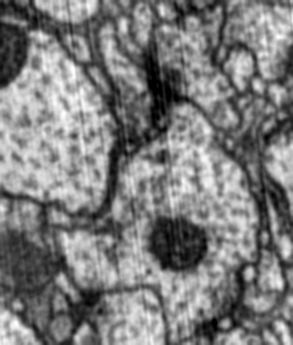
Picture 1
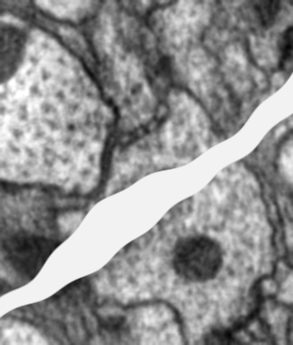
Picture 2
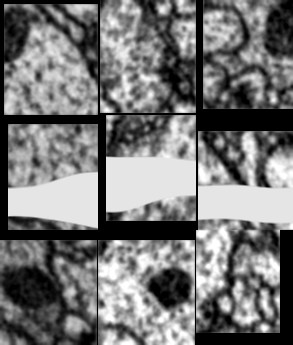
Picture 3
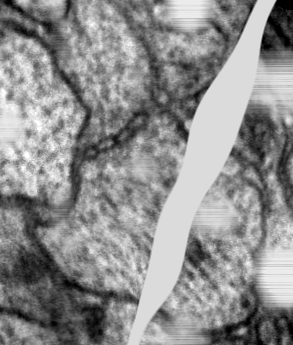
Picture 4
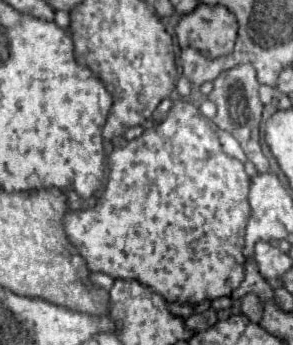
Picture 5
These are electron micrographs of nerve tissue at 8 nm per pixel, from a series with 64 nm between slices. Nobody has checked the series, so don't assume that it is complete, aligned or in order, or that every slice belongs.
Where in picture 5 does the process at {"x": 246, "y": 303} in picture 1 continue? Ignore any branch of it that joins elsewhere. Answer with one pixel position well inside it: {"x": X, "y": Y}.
{"x": 252, "y": 307}

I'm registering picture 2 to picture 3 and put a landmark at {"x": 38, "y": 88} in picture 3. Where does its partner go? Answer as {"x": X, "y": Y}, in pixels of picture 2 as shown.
{"x": 34, "y": 105}

